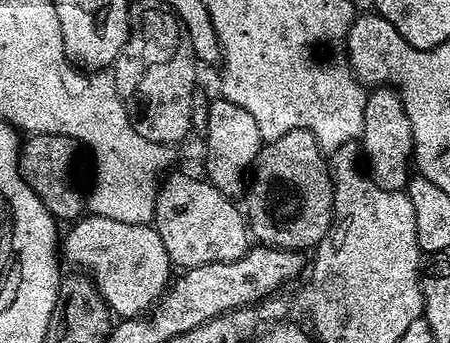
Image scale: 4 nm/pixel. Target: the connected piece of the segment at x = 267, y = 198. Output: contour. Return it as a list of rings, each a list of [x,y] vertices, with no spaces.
[[[297,129],[288,131],[288,135],[280,135],[280,139],[265,142],[254,160],[252,176],[244,193],[245,201],[248,233],[257,244],[271,245],[273,249],[313,250],[330,230],[330,220],[334,217],[334,184],[330,178],[327,154],[318,140],[308,131]]]

